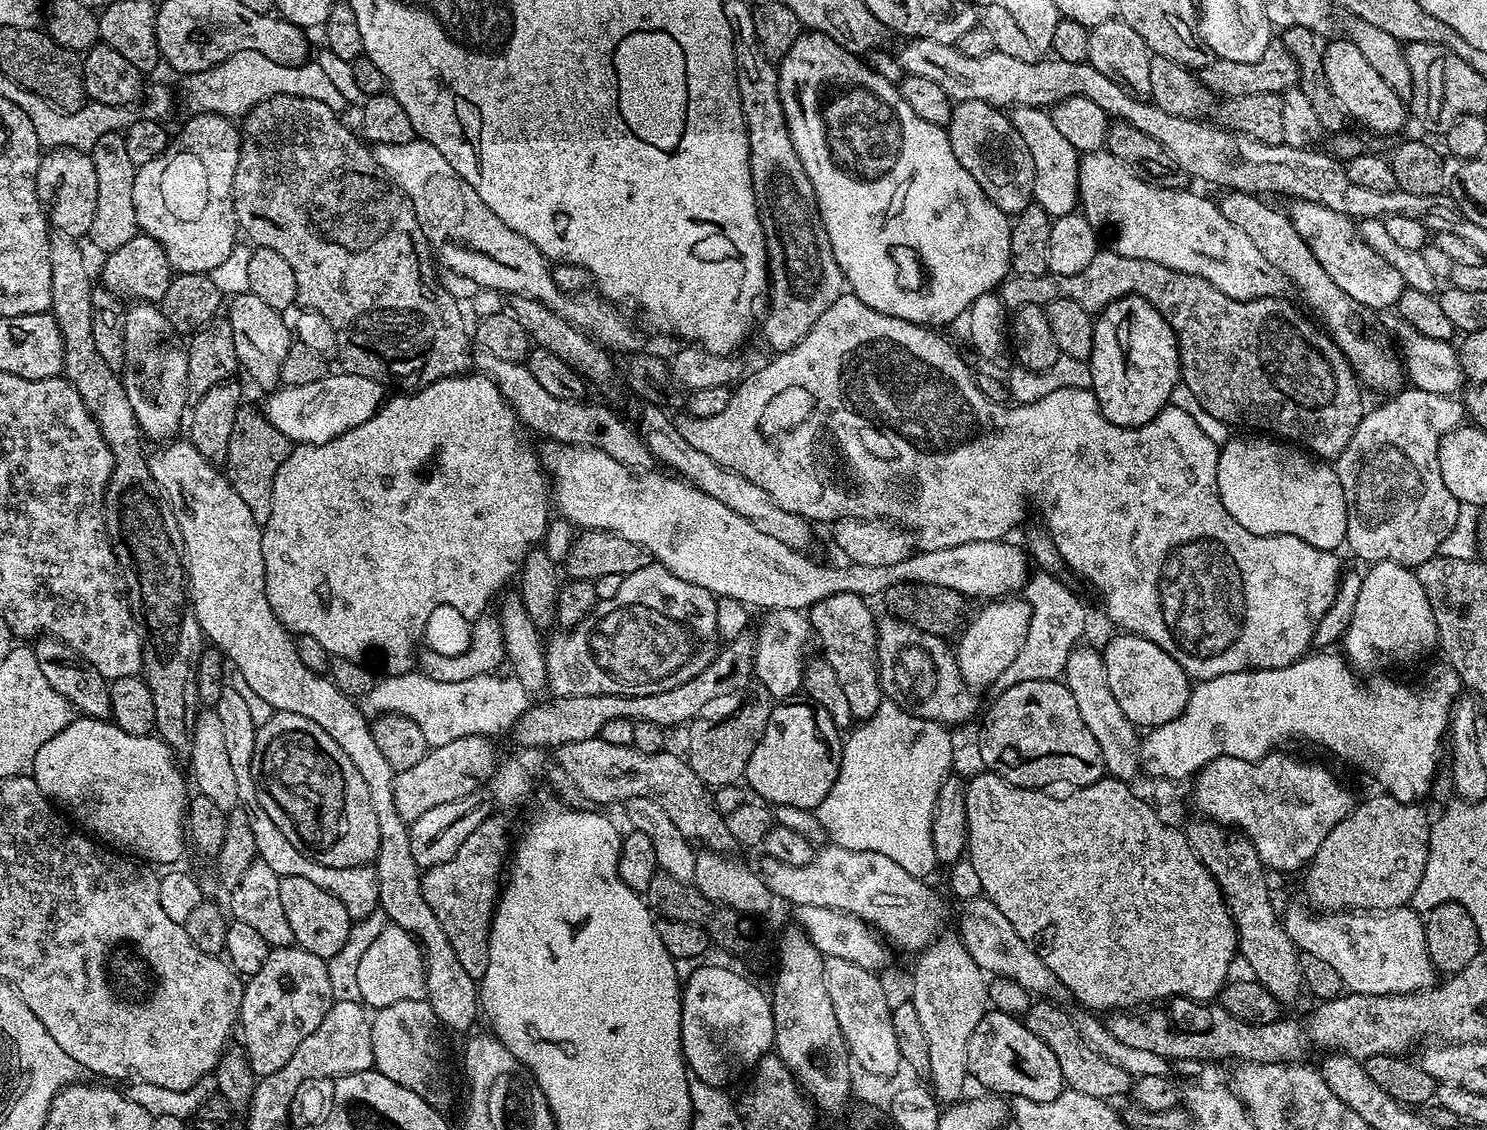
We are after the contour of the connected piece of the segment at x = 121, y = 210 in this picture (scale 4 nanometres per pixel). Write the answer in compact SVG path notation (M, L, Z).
M120 132L102 134L98 142L94 142L90 153L94 162L94 174L98 174L98 210L94 210L94 222L90 233L90 241L96 248L101 248L101 253L107 254L118 250L125 242L130 242L138 234L136 215L134 214L134 174L138 165L130 162L130 154L126 154L126 142Z

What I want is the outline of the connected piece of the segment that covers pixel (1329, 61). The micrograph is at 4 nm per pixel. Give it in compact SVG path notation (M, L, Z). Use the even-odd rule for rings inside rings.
M1350 38L1327 41L1324 44L1324 65L1326 66L1326 82L1330 82L1330 90L1342 102L1344 111L1353 121L1361 120L1368 128L1376 132L1396 132L1404 124L1406 104L1386 84L1385 79L1377 73L1365 55L1358 50Z

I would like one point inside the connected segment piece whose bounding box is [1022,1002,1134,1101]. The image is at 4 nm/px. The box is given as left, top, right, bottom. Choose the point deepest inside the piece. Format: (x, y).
(1083, 1070)

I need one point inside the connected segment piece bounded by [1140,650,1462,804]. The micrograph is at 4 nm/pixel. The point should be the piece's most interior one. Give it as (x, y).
(1393, 730)

